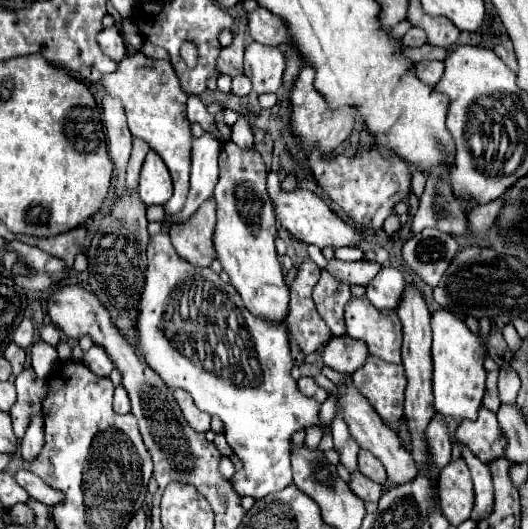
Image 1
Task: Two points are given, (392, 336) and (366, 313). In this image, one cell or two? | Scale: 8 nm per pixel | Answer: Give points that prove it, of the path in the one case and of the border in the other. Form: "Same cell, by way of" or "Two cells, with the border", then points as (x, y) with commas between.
Same cell, by way of (377, 328)

